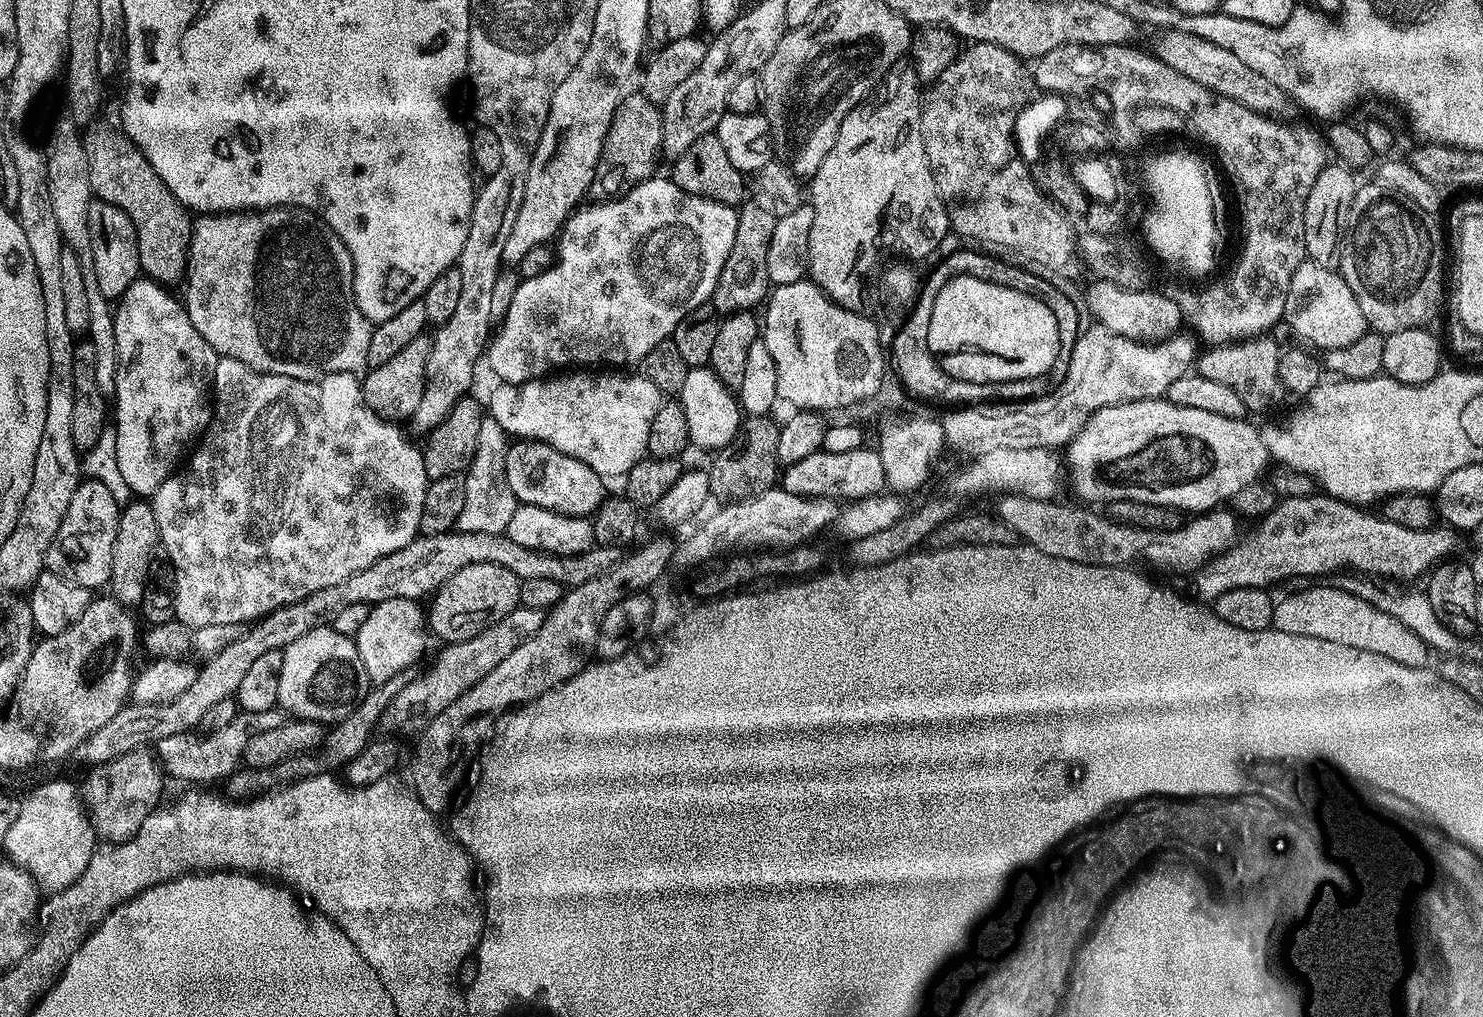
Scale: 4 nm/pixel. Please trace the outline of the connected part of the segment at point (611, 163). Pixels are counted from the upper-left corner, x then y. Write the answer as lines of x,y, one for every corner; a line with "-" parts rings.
643,94
632,95
625,95
610,122
610,130
604,139
602,154
598,158
598,166
589,188
589,197
593,201
602,202
607,198
621,196
642,181
653,179
656,156
661,155
664,117
653,100
647,100

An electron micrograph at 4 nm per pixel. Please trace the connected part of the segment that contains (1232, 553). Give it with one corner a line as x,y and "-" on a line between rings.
1327,494
1281,499
1273,511
1255,526
1257,528
1245,540
1237,539
1195,573
1196,592
1201,596
1197,597
1201,601
1213,602
1226,591
1237,590
1239,587
1267,589
1270,584
1276,584
1279,580
1288,580
1291,576
1320,576
1323,572
1332,572
1335,568
1344,565
1358,568
1362,574
1378,572
1396,578
1412,578
1449,557
1446,555
1455,548
1457,536
1457,533
1448,526
1406,530
1406,526
1398,526
1398,522
1390,522
1382,514
1376,513
1375,516
1372,510
1347,504
1345,500

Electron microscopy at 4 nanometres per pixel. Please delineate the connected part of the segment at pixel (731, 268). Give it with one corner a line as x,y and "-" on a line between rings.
754,202
741,203
736,217
738,218
738,231
734,233
730,254
706,301
707,307
711,308
713,314
724,322
731,321
733,318
747,317
751,308
765,303
770,292
768,275
770,237
774,235
774,226
778,218
770,210
766,210

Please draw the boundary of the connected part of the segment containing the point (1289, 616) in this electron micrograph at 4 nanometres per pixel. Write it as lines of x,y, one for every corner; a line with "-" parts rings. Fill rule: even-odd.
1304,588
1301,592
1292,592
1275,601
1271,627
1286,634
1302,634
1310,638
1326,638
1326,642
1338,642
1338,646
1354,646
1354,650
1366,650
1370,654
1378,654
1382,658
1390,658
1390,662
1398,662
1407,668
1428,668
1429,645
1425,644
1414,630
1410,630
1398,618
1375,608
1369,600
1363,600
1355,591
1343,592
1340,588

